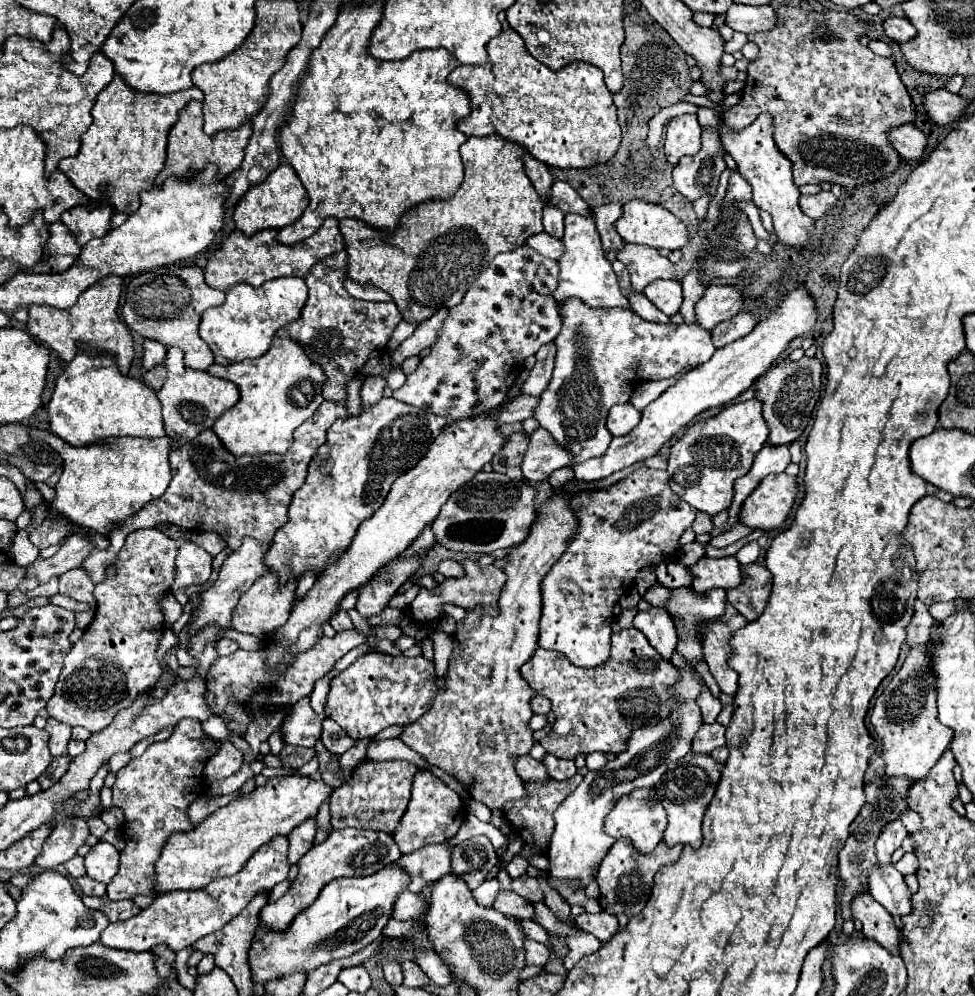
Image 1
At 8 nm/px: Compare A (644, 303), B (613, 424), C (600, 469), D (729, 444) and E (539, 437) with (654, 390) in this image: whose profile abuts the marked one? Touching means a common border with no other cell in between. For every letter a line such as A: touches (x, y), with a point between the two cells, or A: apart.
A: apart
B: touches (634, 406)
C: touches (667, 387)
D: apart
E: apart

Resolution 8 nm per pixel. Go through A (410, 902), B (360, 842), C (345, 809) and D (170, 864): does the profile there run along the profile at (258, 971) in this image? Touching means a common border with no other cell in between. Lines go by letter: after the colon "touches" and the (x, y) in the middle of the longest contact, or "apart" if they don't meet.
A: touches (394, 901)
B: touches (318, 896)
C: apart
D: apart

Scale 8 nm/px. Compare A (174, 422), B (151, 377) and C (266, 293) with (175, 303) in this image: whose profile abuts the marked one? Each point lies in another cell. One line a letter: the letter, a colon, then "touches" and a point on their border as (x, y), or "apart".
A: touches (184, 360)
B: apart
C: touches (197, 327)

